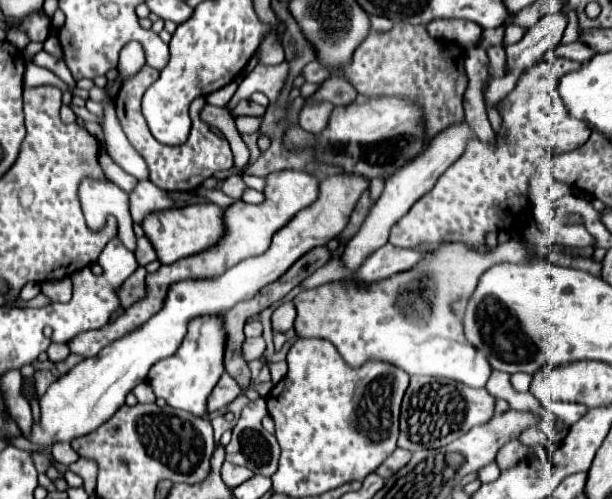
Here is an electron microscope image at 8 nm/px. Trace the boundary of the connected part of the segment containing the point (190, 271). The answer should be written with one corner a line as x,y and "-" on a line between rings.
280,170
280,172
268,174
266,190
264,190
266,200
262,204
246,204
240,200
226,210
226,218
228,218
226,226
230,226
230,238
226,238
226,242
222,242
222,246
218,246
218,250
212,250
210,254
198,254
198,258
186,258
186,260
174,262
170,266
160,266
158,272
148,274
148,278
146,278
148,296
144,300
136,302
134,306
130,306
116,322
104,326
104,330
90,330
90,332
78,334
78,338
70,340
70,344
68,344
70,352
80,354
84,358
94,356
104,346
108,346
112,340
120,338
126,330
138,328
138,324
146,322
150,316
154,316
162,308
162,302
166,298
166,290
170,284
174,284
182,278
212,278
214,274
222,274
222,270
238,264
242,258
266,252
274,232
280,230
282,226
286,226
300,210
312,206
318,200
318,192
320,192
320,180
306,170

